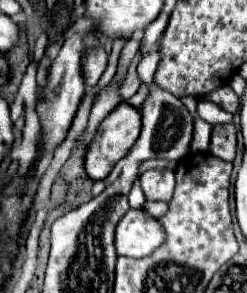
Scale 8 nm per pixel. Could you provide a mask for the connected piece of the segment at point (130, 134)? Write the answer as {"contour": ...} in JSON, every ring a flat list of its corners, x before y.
{"contour":[[127,103,117,105,115,111,101,121,87,149,85,155,87,177,91,181,105,179,111,173,113,165,121,157,125,157,125,153,129,153,131,145,139,137,139,131,141,131,141,113]]}

